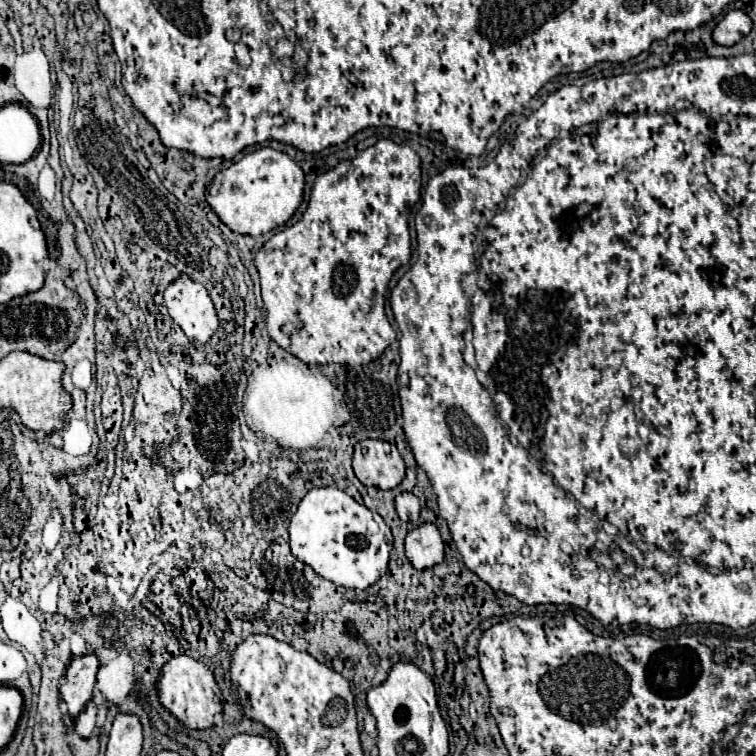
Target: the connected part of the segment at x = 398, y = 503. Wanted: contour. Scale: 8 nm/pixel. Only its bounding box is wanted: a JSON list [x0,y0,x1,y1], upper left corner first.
[395,492,419,524]

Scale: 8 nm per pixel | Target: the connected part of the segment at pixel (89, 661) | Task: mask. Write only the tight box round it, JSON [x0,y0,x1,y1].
[59,654,99,718]

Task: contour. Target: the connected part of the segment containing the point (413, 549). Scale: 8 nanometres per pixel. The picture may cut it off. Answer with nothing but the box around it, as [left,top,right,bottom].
[405,524,443,570]

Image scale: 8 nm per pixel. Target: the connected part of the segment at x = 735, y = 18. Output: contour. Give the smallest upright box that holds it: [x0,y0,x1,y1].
[713,10,751,46]

